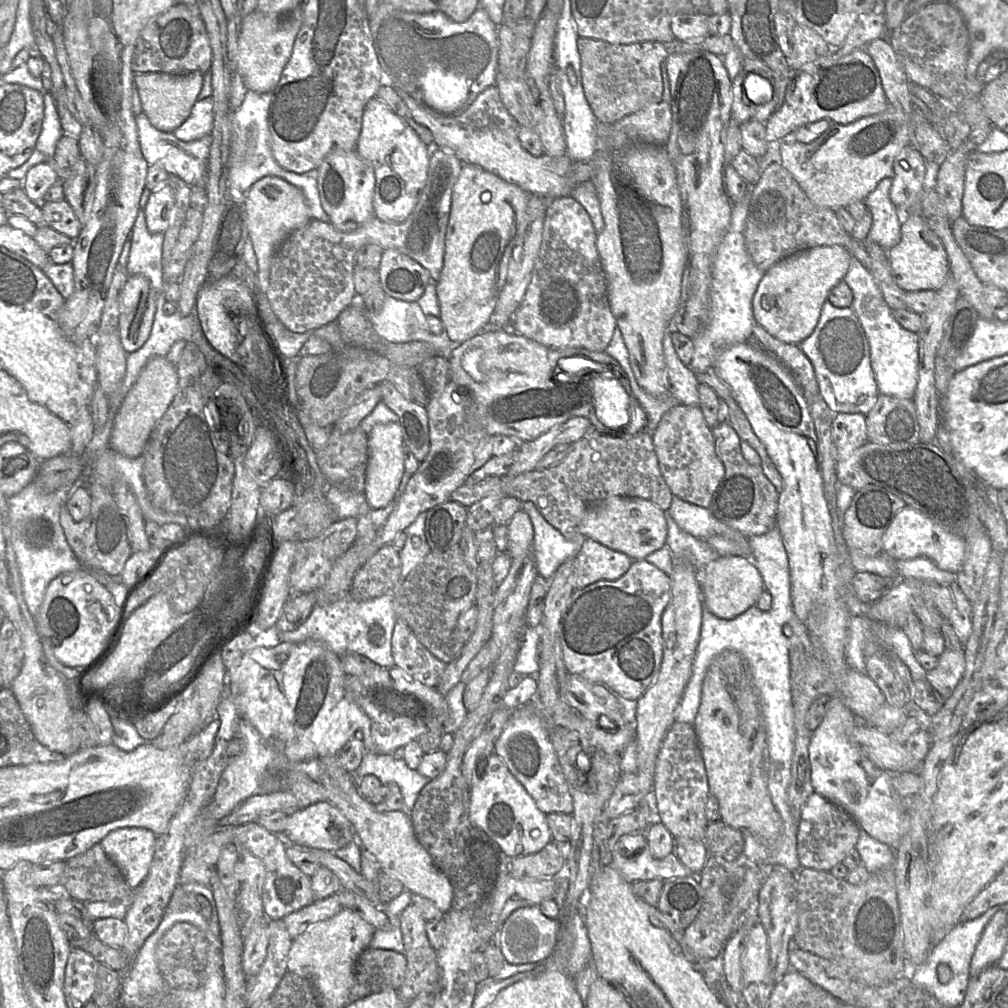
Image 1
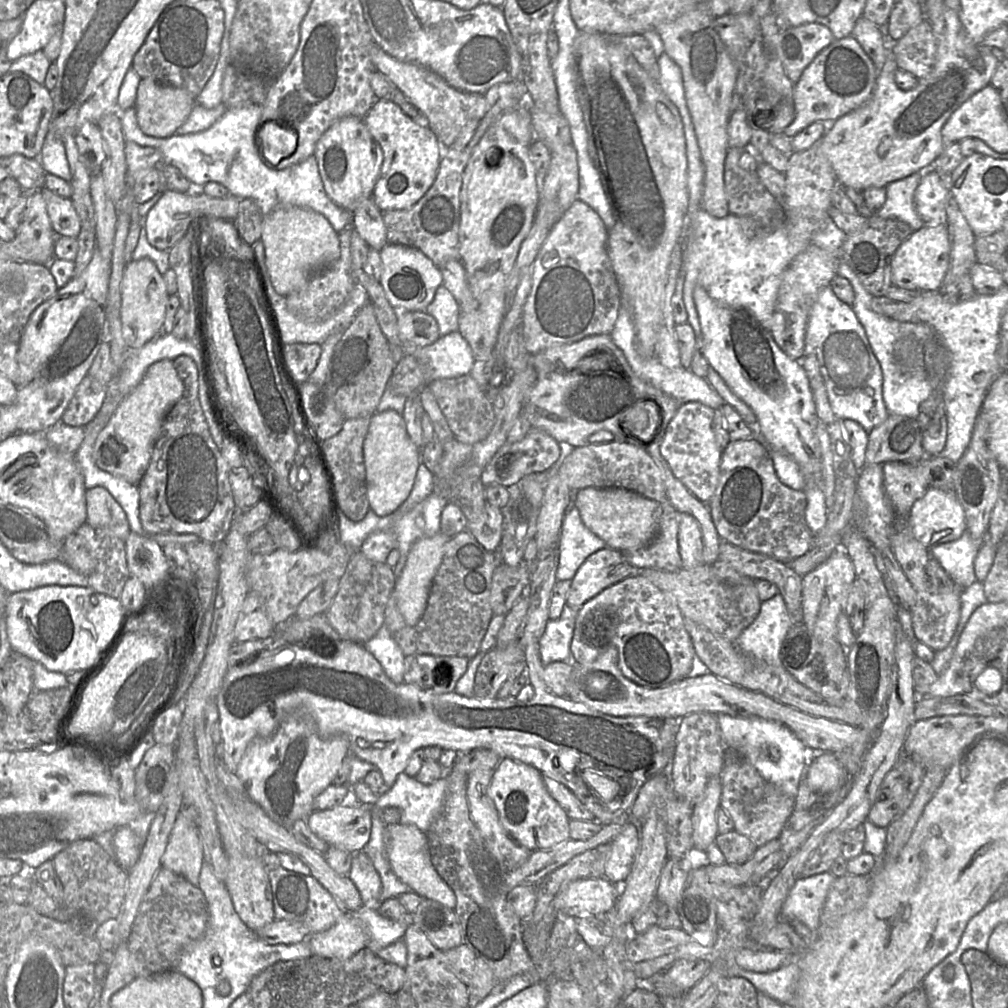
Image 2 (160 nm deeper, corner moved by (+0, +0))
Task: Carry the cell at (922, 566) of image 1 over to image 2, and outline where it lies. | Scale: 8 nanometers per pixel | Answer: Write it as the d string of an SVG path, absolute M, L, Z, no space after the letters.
M966 531L956 540L930 548L930 556L938 560L955 585L963 590L977 581L974 559L982 544Z

